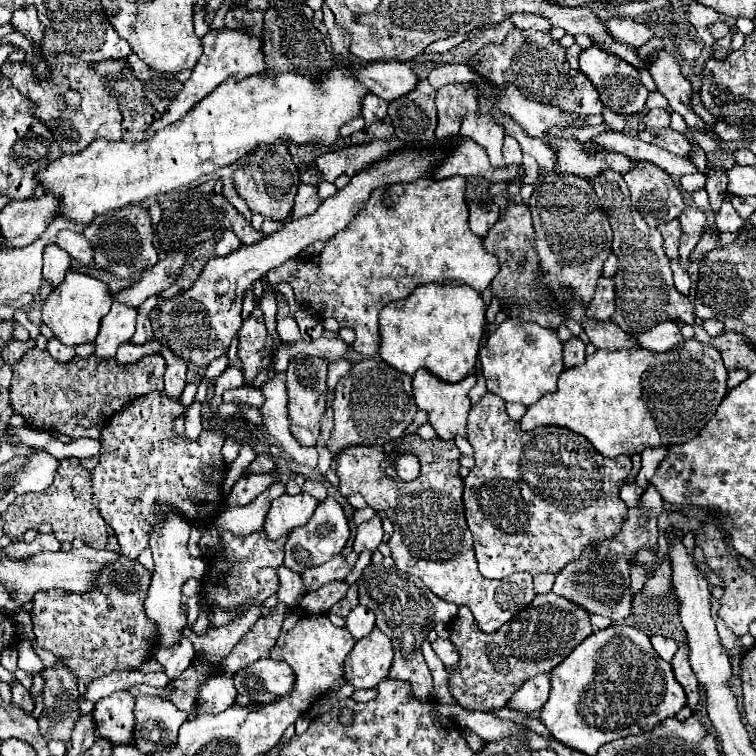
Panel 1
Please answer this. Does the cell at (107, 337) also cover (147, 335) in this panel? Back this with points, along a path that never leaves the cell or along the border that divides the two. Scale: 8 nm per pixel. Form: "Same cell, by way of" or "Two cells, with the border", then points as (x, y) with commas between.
Two cells, with the border (130, 341), (131, 337), (133, 337), (136, 331), (136, 318), (138, 315)

